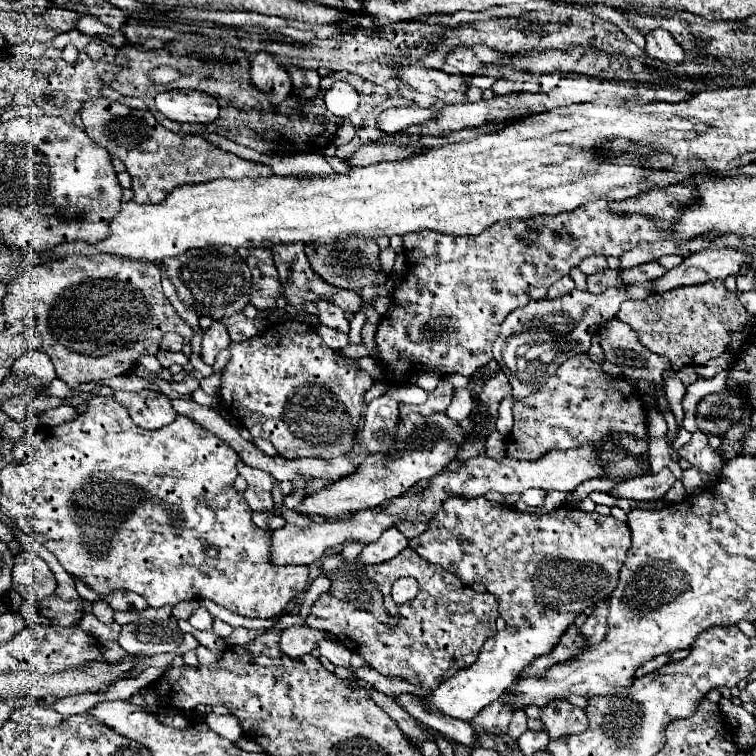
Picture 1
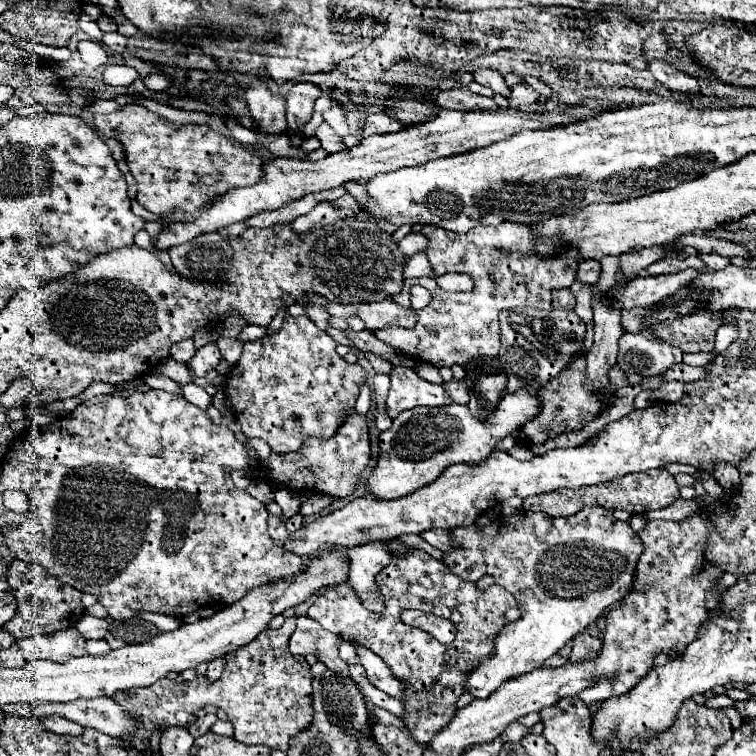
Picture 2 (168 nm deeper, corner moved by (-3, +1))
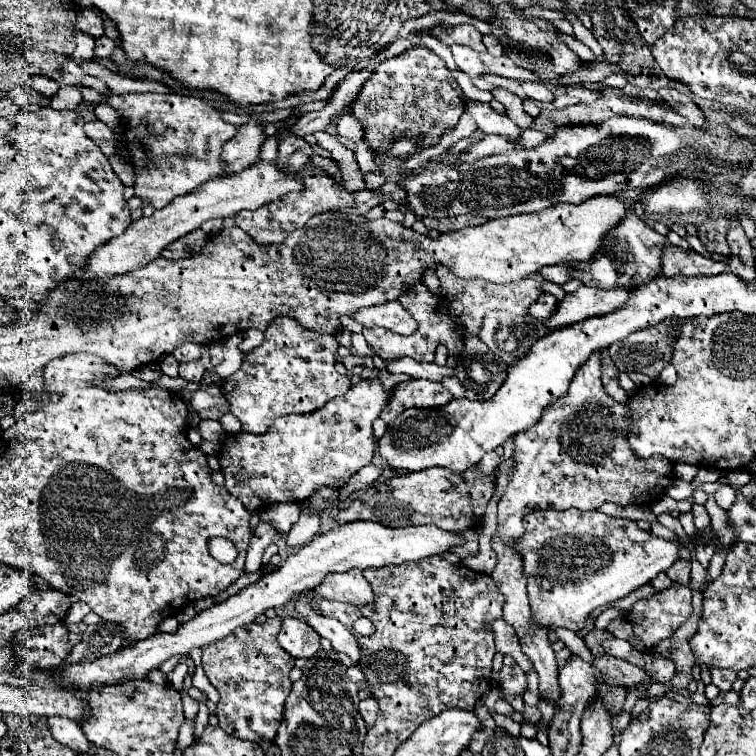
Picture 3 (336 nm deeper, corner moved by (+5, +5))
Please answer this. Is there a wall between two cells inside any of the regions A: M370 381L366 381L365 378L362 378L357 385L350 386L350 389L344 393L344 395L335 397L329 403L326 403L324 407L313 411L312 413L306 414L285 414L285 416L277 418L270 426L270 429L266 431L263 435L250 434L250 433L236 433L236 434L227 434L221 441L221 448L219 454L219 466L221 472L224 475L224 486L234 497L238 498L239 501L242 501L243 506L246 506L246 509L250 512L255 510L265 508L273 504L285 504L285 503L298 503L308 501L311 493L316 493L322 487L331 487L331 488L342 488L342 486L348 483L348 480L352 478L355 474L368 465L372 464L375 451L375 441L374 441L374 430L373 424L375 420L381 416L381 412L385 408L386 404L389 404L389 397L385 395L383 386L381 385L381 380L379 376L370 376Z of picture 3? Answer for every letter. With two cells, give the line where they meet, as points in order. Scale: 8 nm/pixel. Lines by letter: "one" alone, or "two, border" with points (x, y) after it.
A: one

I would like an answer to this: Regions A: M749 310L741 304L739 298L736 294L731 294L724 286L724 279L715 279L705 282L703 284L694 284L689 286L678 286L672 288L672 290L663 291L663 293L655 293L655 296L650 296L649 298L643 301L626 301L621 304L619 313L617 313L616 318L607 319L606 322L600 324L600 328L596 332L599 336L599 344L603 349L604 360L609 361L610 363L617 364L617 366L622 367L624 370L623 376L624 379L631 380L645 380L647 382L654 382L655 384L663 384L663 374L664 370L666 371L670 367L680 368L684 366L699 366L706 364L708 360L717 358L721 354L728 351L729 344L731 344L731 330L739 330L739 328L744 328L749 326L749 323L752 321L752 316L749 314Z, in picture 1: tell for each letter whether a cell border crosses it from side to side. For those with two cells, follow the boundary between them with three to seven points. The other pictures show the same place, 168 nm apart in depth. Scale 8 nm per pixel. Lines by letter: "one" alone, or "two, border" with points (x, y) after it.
A: two, border (616, 318), (624, 321), (635, 332), (641, 344), (652, 352), (664, 356), (670, 366)

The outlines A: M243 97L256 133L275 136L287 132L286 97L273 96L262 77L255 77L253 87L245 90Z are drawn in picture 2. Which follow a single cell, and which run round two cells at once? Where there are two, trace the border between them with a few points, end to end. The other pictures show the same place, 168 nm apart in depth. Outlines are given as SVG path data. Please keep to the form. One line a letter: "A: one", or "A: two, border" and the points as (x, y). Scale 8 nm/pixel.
A: one

